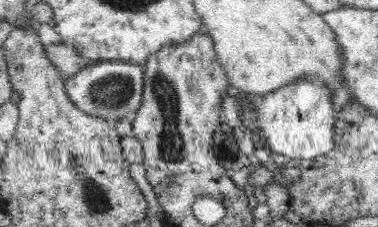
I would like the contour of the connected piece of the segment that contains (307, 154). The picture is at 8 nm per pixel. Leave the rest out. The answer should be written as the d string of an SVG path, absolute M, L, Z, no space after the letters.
M320 81L296 82L259 100L256 122L273 156L282 154L296 160L314 160L333 149L336 114L332 112L328 88Z

